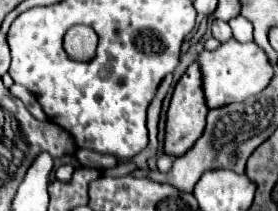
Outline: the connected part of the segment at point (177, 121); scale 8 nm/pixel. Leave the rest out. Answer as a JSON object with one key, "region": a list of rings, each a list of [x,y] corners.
{"region":[[[191,64],[187,72],[181,76],[181,80],[175,86],[169,110],[167,110],[167,122],[165,122],[165,140],[163,140],[163,150],[167,156],[183,156],[193,142],[203,134],[205,128],[205,116],[207,116],[207,106],[203,100],[203,90],[201,90],[201,80],[199,80],[199,66]]]}

